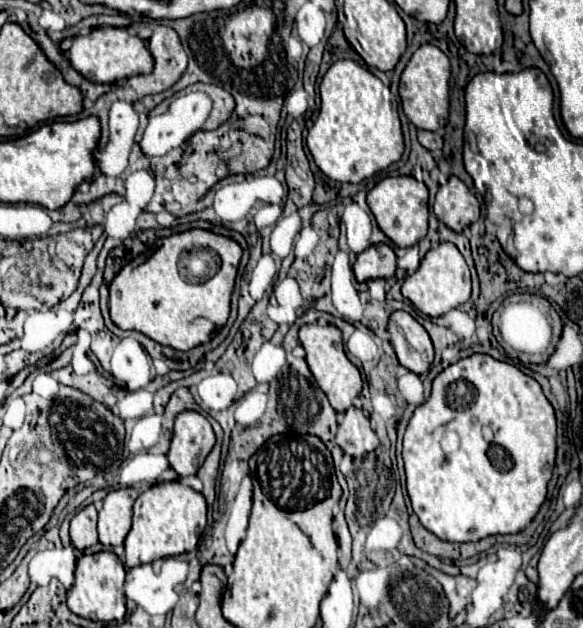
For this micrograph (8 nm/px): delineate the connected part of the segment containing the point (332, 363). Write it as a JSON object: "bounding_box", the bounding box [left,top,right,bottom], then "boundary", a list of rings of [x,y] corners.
{"bounding_box":[299,324,363,412],"boundary":[[[305,324],[299,330],[299,342],[305,348],[307,364],[311,374],[315,376],[319,388],[325,392],[329,398],[329,404],[335,408],[335,412],[345,412],[353,400],[359,396],[363,388],[363,380],[359,370],[347,360],[345,350],[343,350],[343,340],[341,340],[341,330],[335,326],[319,326],[319,324]]]}

